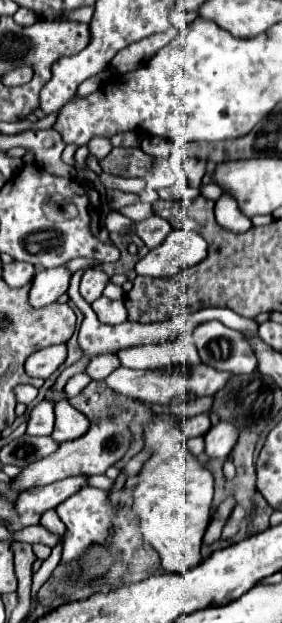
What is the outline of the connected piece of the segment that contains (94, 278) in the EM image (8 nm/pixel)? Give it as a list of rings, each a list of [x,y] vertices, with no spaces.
[[[86,269],[80,281],[80,295],[88,303],[94,303],[96,297],[102,297],[102,291],[108,285],[108,281],[110,277],[102,269]]]

